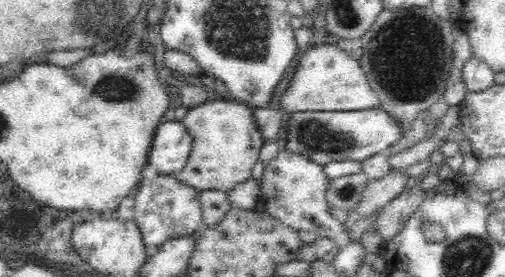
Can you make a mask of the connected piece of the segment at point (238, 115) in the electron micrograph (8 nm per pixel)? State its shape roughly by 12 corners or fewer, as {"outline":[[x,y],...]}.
{"outline":[[213,96],[182,123],[176,174],[199,191],[252,178],[266,140],[251,106]]}

